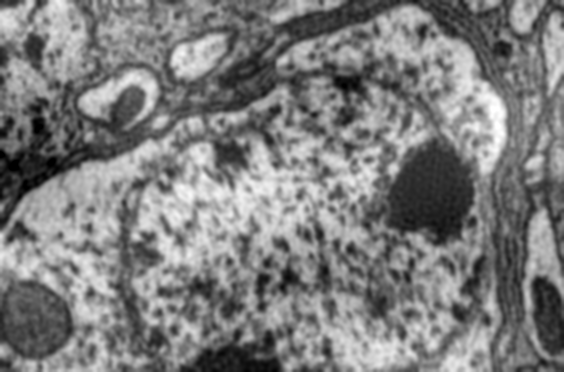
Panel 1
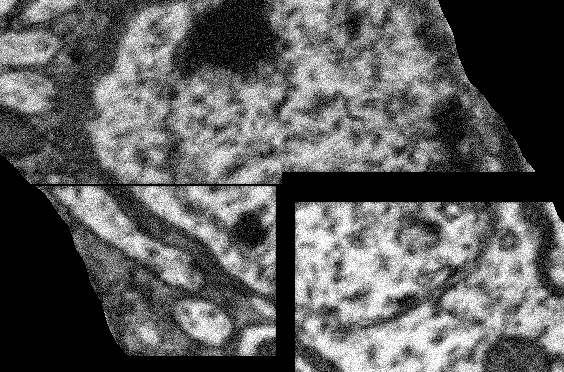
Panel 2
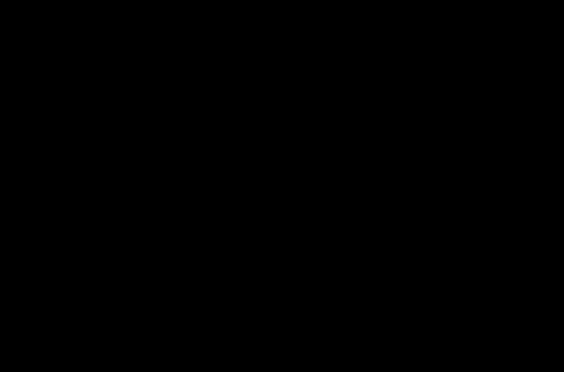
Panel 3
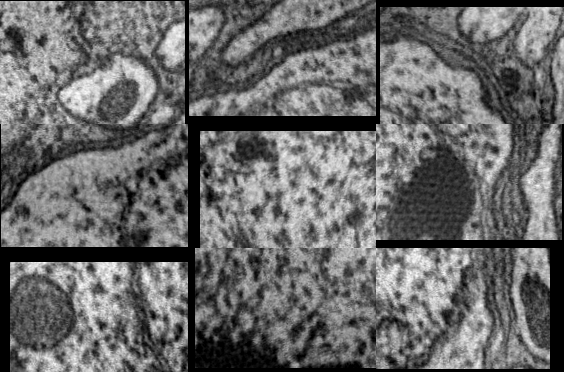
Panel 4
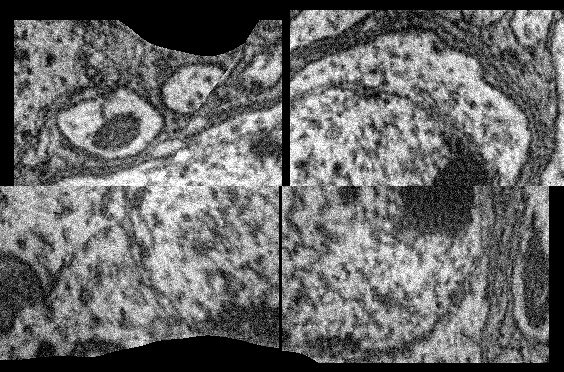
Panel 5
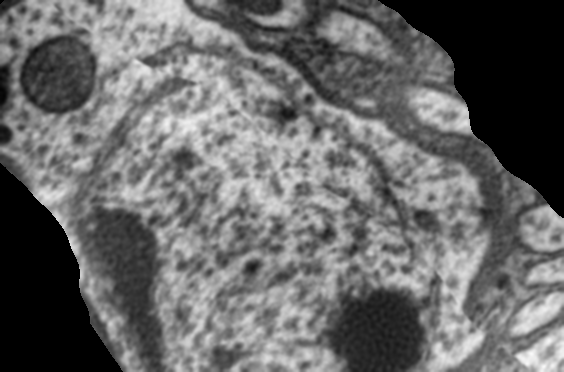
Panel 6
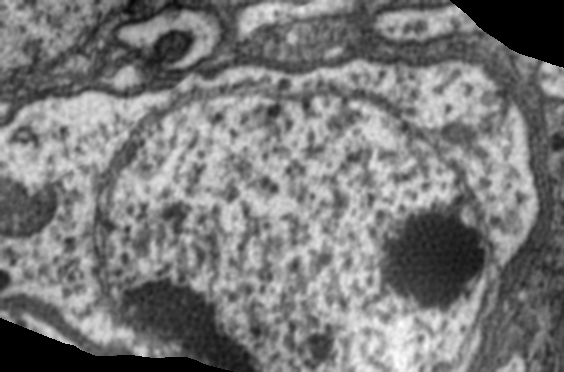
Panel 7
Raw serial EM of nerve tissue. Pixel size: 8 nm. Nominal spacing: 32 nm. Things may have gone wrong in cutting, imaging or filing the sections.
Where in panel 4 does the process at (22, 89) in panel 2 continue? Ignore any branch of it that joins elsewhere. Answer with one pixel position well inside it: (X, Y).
(491, 14)

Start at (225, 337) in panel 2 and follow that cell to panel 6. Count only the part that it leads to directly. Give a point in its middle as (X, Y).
(341, 32)

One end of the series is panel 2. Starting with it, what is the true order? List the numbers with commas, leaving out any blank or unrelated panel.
2, 5, 4, 1, 6, 7

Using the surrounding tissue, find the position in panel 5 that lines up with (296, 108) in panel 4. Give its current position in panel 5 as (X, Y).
(311, 110)

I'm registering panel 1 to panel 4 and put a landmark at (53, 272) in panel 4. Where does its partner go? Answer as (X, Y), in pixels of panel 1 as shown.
(43, 278)

